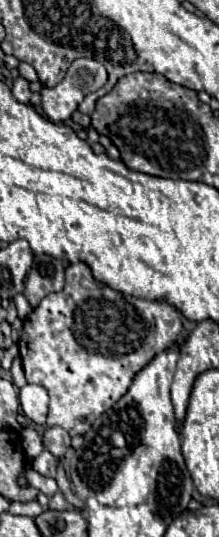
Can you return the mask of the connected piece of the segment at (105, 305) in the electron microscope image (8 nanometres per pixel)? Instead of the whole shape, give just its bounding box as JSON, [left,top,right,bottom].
[18,263,182,437]

